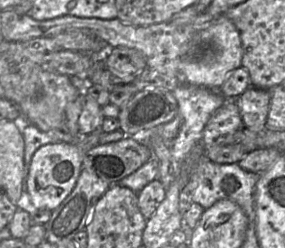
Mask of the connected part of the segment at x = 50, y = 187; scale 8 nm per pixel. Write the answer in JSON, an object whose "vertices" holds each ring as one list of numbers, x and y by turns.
{"vertices":[[60,141,40,147,32,157,26,189,33,206,54,211,74,189,82,169,83,152,78,146]]}

